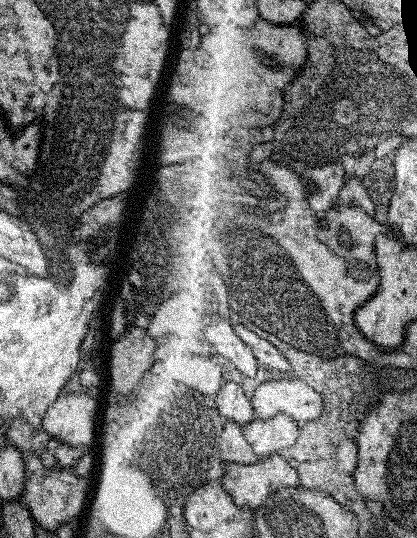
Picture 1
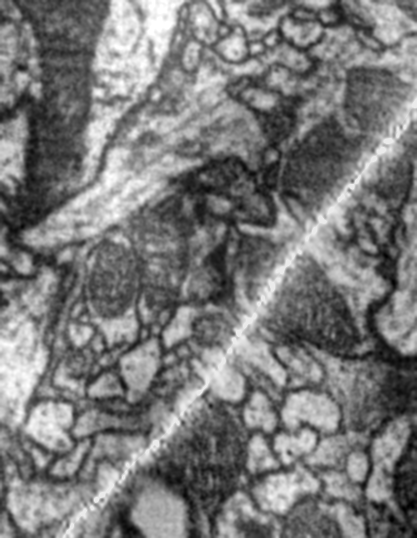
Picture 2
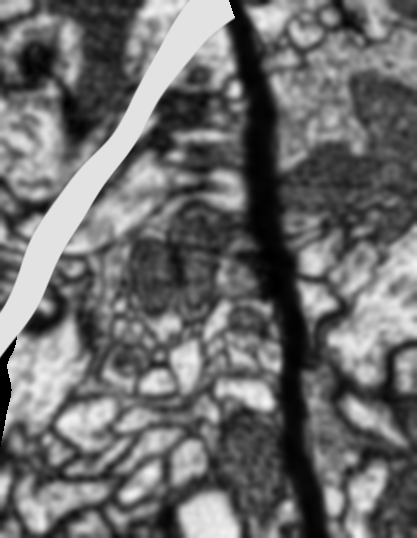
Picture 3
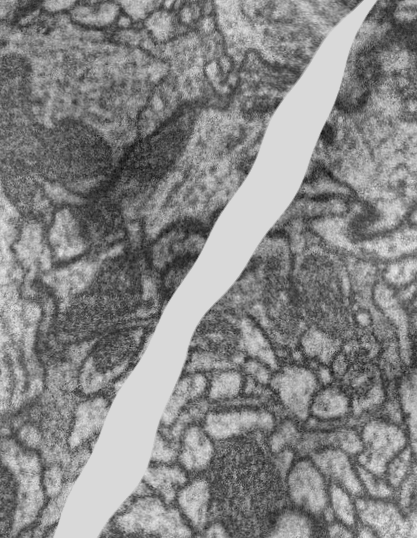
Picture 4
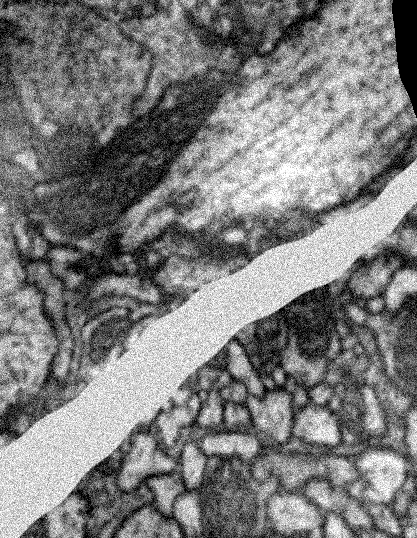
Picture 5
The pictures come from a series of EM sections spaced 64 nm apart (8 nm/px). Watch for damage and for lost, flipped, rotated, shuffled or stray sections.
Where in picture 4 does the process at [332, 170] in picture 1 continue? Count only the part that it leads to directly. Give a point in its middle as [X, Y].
[66, 242]

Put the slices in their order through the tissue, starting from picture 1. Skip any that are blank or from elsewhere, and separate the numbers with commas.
1, 2, 3, 4, 5

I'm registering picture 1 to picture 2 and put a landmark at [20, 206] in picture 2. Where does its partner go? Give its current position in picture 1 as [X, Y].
[38, 209]

